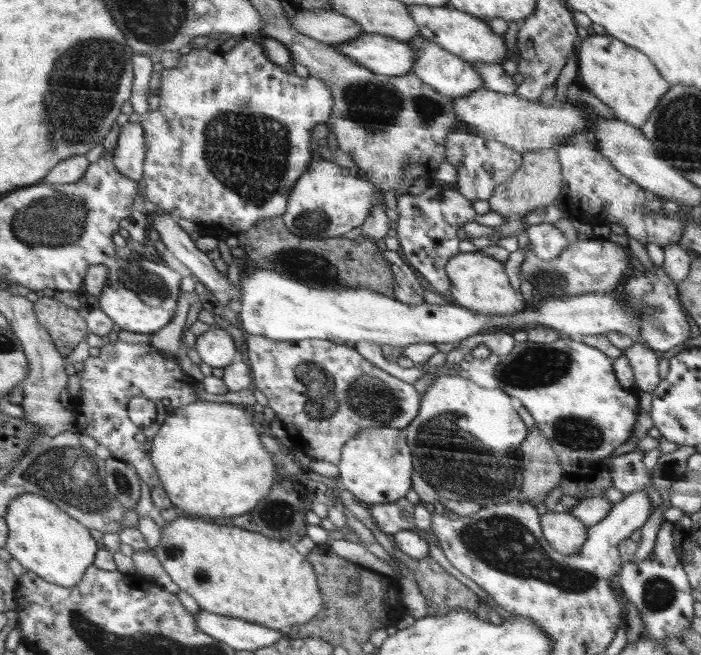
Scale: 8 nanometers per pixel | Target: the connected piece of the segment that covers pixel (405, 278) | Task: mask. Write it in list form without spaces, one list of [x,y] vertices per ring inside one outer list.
[[[386,249],[382,251],[389,263],[390,270],[393,271],[394,278],[397,279],[395,286],[394,297],[399,302],[408,303],[410,306],[419,306],[424,304],[422,292],[424,288],[418,283],[414,272],[409,268],[409,265],[402,260],[396,251]]]

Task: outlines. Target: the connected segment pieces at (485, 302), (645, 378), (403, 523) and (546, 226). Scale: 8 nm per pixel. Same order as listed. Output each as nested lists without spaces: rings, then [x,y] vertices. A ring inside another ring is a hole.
[[[481,250],[464,252],[453,257],[448,264],[448,275],[453,283],[450,294],[454,296],[454,301],[458,302],[460,306],[486,315],[512,314],[521,311],[524,306],[518,292],[510,286],[504,266],[498,260],[486,256]]]
[[[636,343],[630,348],[626,348],[623,354],[628,357],[628,361],[632,365],[635,380],[634,387],[651,393],[662,380],[658,367],[658,360],[661,355],[647,346]]]
[[[406,498],[392,503],[379,503],[369,507],[374,524],[387,536],[394,536],[402,530],[420,531],[414,525],[415,506]]]
[[[548,222],[534,224],[526,229],[528,242],[534,250],[534,254],[546,262],[558,258],[568,248],[569,242],[566,236]]]

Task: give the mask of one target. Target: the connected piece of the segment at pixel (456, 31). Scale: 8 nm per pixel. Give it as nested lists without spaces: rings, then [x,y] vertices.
[[[412,4],[409,5],[412,12],[413,20],[420,28],[420,36],[438,46],[444,47],[451,54],[457,55],[467,62],[482,62],[492,65],[503,65],[506,56],[508,56],[508,48],[504,37],[496,32],[492,32],[492,28],[486,24],[485,20],[478,20],[477,17],[470,16],[466,11],[458,10],[454,7],[444,6],[422,6]]]

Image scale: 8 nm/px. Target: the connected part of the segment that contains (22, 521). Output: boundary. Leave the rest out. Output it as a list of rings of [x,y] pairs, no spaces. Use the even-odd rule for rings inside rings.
[[[29,493],[12,500],[10,513],[5,517],[9,523],[11,534],[7,550],[25,568],[36,572],[41,578],[60,586],[78,586],[89,573],[89,569],[95,566],[98,553],[101,551],[100,542],[94,538],[92,530],[82,522],[73,518],[68,511],[61,510],[52,499]]]

